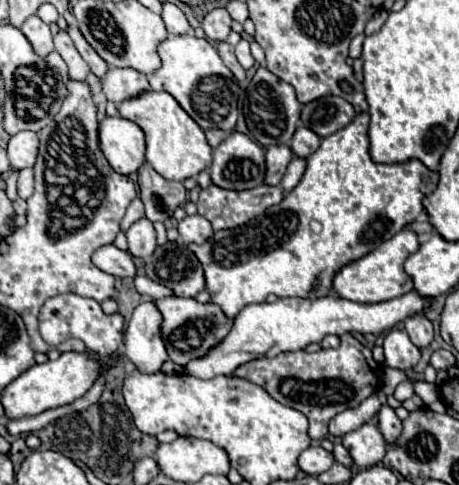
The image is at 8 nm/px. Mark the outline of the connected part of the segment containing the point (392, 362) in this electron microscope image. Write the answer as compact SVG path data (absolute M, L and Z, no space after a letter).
M391 330L385 336L385 366L397 370L409 370L421 360L419 348L409 340L405 330Z

